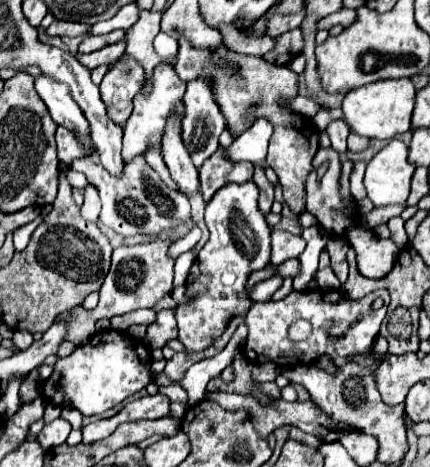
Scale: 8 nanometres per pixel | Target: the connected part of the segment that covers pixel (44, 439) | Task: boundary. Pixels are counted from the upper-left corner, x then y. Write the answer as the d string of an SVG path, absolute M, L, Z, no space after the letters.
M59 417L59 419L51 421L51 423L45 423L43 431L37 435L37 441L47 451L51 447L57 447L57 445L65 443L65 439L67 439L69 433L71 433L71 423Z

